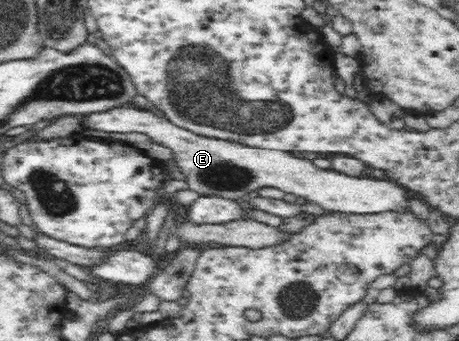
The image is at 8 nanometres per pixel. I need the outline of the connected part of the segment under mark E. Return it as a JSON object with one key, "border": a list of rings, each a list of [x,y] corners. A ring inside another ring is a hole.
{"border":[[[137,106],[116,107],[115,109],[101,113],[90,113],[83,116],[82,126],[98,130],[102,133],[117,132],[141,132],[147,134],[164,146],[167,146],[174,153],[174,159],[182,174],[185,176],[187,188],[194,190],[204,196],[221,196],[241,200],[242,196],[251,195],[258,188],[272,187],[282,190],[285,194],[296,194],[306,198],[308,203],[320,204],[324,210],[348,213],[348,214],[380,214],[380,213],[405,213],[410,211],[408,197],[410,192],[398,183],[384,179],[373,179],[372,177],[352,177],[337,172],[336,170],[320,170],[312,163],[311,156],[297,155],[282,152],[279,150],[257,149],[251,146],[244,146],[240,143],[225,141],[217,138],[203,137],[194,132],[180,128],[172,124],[165,116],[158,117],[144,108]]]}

